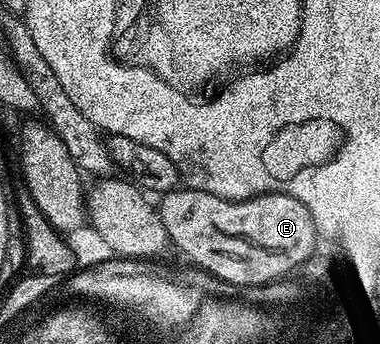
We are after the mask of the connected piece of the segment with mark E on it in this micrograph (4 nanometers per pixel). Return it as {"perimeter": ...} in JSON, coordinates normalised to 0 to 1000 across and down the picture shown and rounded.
{"perimeter":[[[461,547],[424,561],[416,581],[416,619],[442,677],[442,701],[487,738],[492,759],[526,776],[608,828],[697,828],[726,811],[766,799],[779,776],[792,776],[813,747],[834,735],[837,683],[805,593],[774,570],[750,564],[684,564],[676,576],[650,576],[634,587],[608,587],[563,570],[553,558],[503,547]]]}

